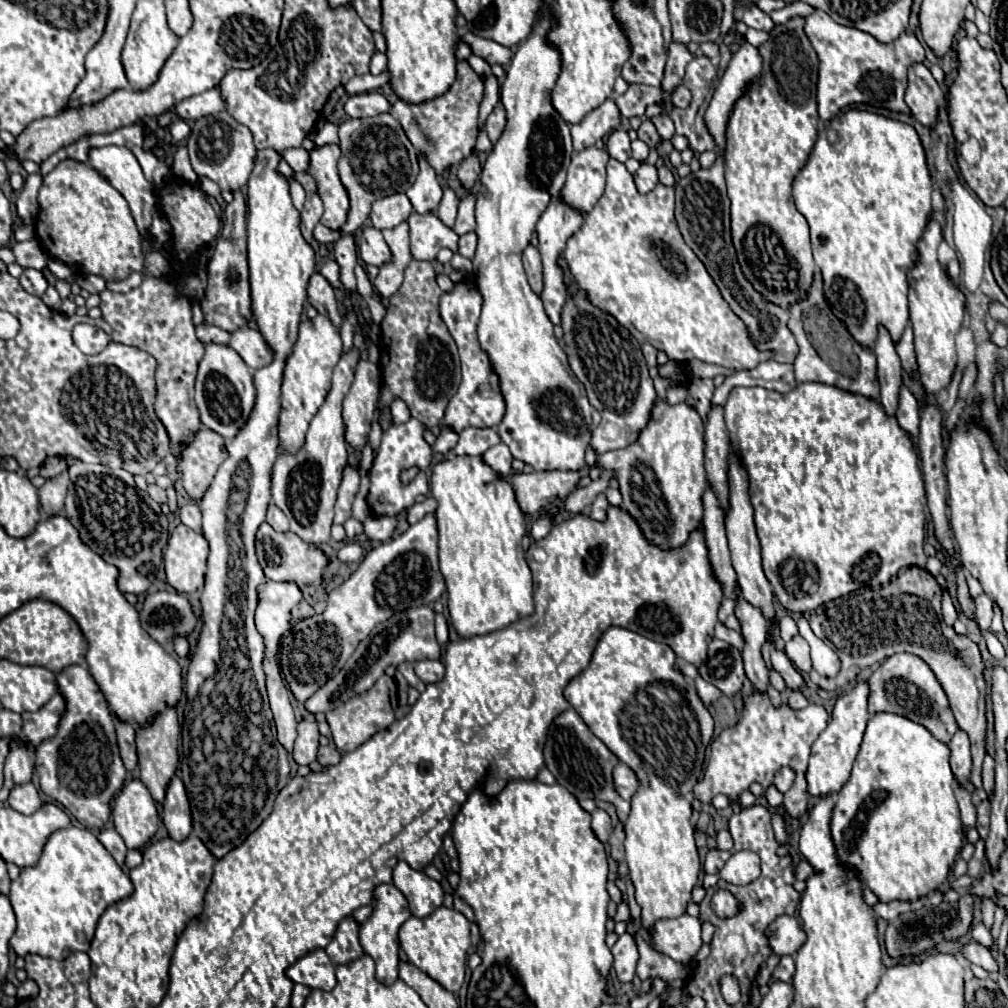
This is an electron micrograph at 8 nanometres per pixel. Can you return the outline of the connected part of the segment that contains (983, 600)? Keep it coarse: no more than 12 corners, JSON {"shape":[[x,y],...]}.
{"shape":[[984,593],[976,597],[980,631],[992,623],[992,601]]}

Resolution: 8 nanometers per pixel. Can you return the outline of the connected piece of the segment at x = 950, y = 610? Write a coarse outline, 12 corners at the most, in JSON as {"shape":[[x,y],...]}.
{"shape":[[948,593],[942,595],[942,617],[950,627],[958,611]]}

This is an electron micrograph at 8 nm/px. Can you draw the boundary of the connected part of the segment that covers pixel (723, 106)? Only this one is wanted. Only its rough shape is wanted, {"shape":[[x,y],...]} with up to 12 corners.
{"shape":[[740,47],[706,111],[706,125],[724,151],[726,121],[736,99],[758,79],[756,47]]}

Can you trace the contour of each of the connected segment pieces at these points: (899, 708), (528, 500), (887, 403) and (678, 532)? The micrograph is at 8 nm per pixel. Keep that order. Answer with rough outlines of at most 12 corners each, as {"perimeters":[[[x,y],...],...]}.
{"perimeters":[[[892,655],[870,675],[870,713],[888,711],[948,743],[958,725],[930,667]],[[590,465],[580,471],[516,473],[506,477],[524,513],[564,499]],[[878,327],[880,401],[896,413],[902,385],[900,357],[886,327]],[[656,399],[636,443],[596,457],[646,539],[702,525],[694,405]]]}

